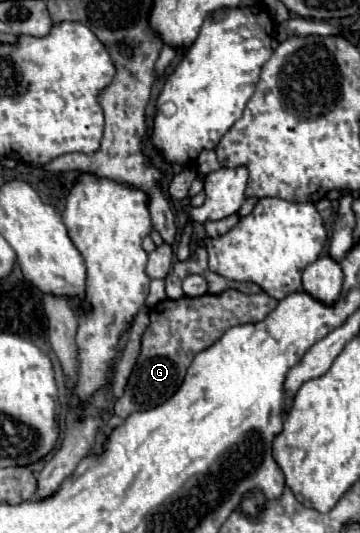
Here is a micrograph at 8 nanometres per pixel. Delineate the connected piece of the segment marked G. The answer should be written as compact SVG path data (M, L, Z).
M226 289L220 295L206 293L196 299L192 297L164 299L158 305L154 305L150 309L152 323L142 335L142 353L130 375L124 395L114 403L114 415L126 419L134 411L146 411L170 399L182 385L186 369L190 367L198 351L208 349L216 339L220 339L234 325L262 321L276 305L278 301L264 291L258 295L246 295L236 289Z

